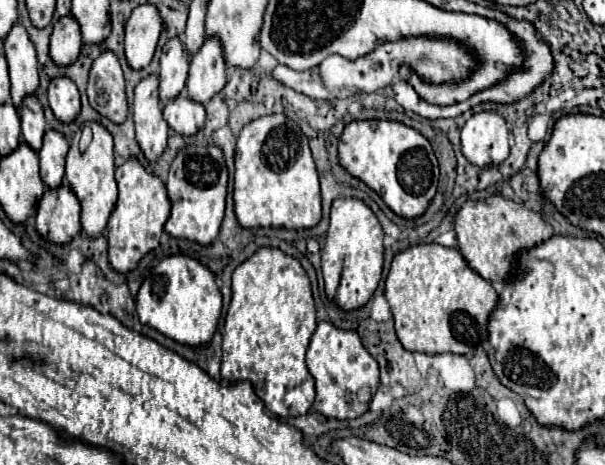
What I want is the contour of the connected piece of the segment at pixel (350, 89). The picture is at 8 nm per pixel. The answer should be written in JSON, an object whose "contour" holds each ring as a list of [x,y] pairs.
{"contour":[[[329,55],[321,65],[307,71],[277,65],[273,79],[313,99],[343,99],[361,93],[361,59],[349,61],[341,55]]]}

